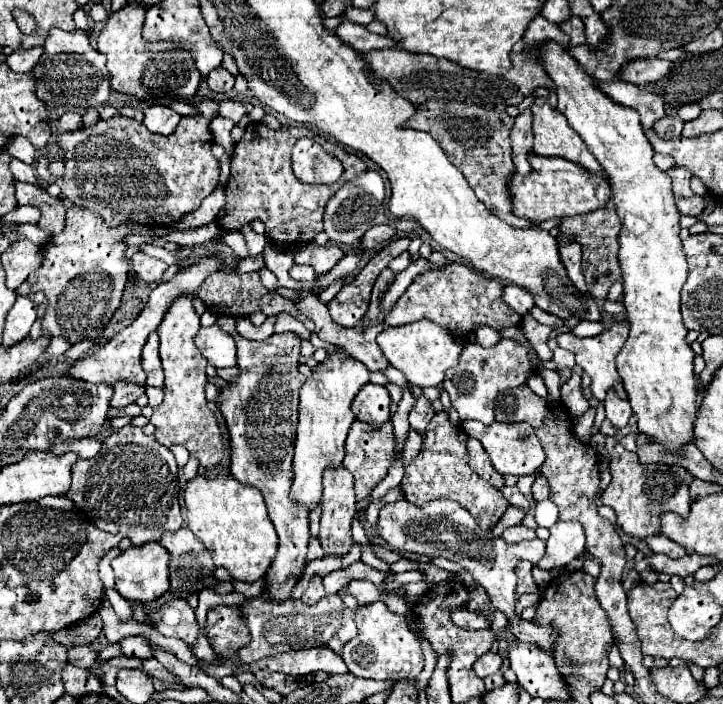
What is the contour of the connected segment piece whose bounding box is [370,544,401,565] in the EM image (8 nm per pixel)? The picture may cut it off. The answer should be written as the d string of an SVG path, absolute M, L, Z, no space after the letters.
M370 544L370 547L378 558L385 561L389 565L398 561L401 558L398 553L386 549L382 545Z

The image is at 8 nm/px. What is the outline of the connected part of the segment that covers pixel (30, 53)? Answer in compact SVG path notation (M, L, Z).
M34 47L34 49L26 49L26 51L14 51L6 57L6 63L16 73L28 73L32 69L32 65L36 65L36 61L40 59L40 53L42 53L42 47Z

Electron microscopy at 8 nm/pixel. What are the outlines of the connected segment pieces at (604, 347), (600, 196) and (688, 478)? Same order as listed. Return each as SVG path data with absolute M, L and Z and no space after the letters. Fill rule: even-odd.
M622 321L622 323L614 323L610 329L606 329L604 333L600 333L596 337L590 337L590 339L578 339L572 333L562 333L556 339L562 349L568 349L568 351L572 351L576 355L576 363L584 369L584 373L588 373L592 377L590 391L592 391L592 395L598 401L602 401L606 397L606 391L608 389L614 389L620 397L626 395L624 393L624 387L622 387L622 381L620 381L620 375L616 371L616 363L614 363L616 355L622 351L622 345L626 341L626 335L628 335L628 323Z
M530 153L528 161L532 165L532 175L520 177L518 173L514 173L512 177L512 199L516 217L540 223L554 217L592 213L596 209L606 207L606 203L610 201L608 181L600 175L590 173L574 161L560 157L536 157L534 153Z
M606 437L606 449L610 455L612 481L602 495L602 503L616 511L618 523L628 535L642 539L644 535L660 533L658 517L666 511L686 517L686 511L690 509L688 487L694 481L688 469L680 465L642 465L634 461L632 453L620 453L620 445L614 443L612 437Z

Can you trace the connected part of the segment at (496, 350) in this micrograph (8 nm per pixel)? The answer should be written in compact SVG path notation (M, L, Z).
M502 339L498 345L484 349L480 345L466 345L460 363L454 369L446 371L444 389L452 399L452 407L458 411L460 419L476 419L484 425L490 425L495 420L495 399L504 387L514 387L526 383L526 377L534 373L536 367L528 359L526 347L516 343L514 339Z

